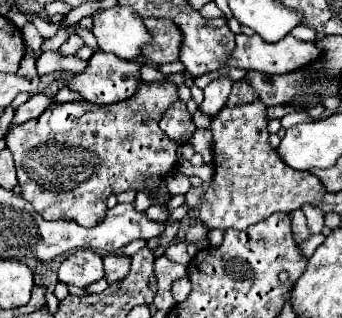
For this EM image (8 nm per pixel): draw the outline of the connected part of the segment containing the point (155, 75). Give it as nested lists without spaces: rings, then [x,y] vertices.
[[[147,64],[142,65],[142,80],[146,82],[164,81],[166,76],[162,74],[159,70],[155,69],[153,66],[148,66]]]

